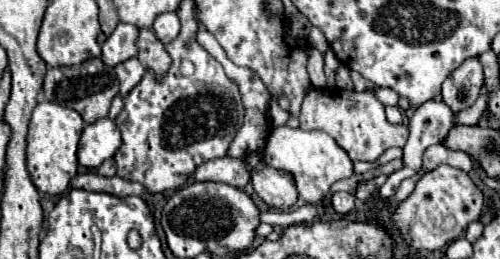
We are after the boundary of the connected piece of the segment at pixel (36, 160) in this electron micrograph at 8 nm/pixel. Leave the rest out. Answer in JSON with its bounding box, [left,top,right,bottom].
[26,101,84,195]

